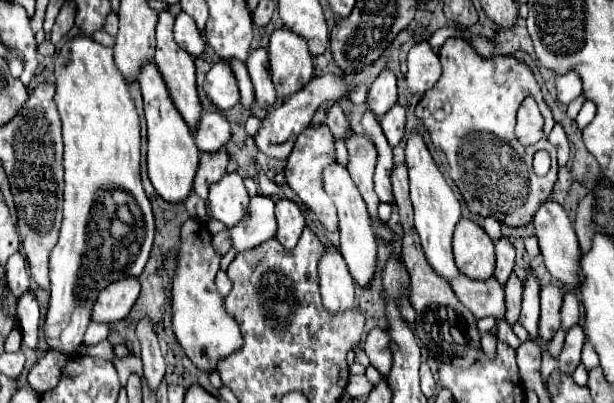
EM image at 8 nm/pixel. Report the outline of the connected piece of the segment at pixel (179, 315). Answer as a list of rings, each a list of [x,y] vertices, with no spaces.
[[[188,219],[182,225],[182,245],[172,287],[172,329],[188,359],[206,373],[214,371],[222,359],[232,355],[232,351],[242,349],[240,327],[236,319],[226,313],[224,297],[214,285],[220,259],[222,255],[212,247],[212,235],[206,223]]]

